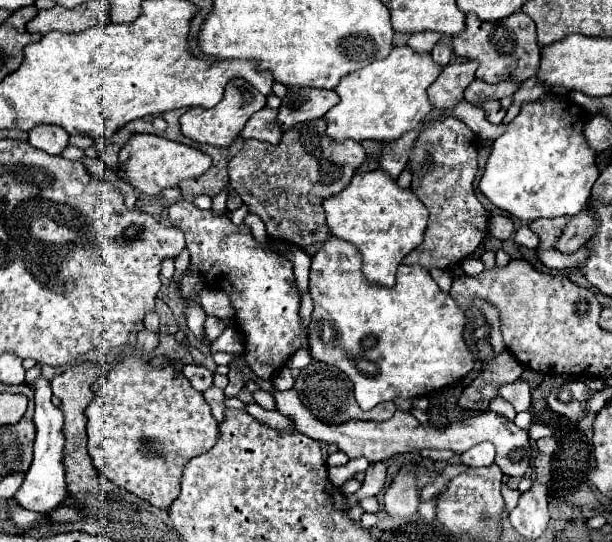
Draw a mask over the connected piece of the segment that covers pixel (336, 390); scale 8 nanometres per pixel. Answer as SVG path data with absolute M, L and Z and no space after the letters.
M311 361L305 369L301 369L293 389L299 393L301 401L315 413L315 417L319 417L325 423L343 423L343 421L349 421L349 419L387 421L395 413L395 403L393 401L385 401L385 403L379 403L371 411L363 411L357 405L355 397L353 397L353 383L351 383L351 379L347 379L347 375L343 375L343 371L339 371L337 367L331 367L327 363Z

